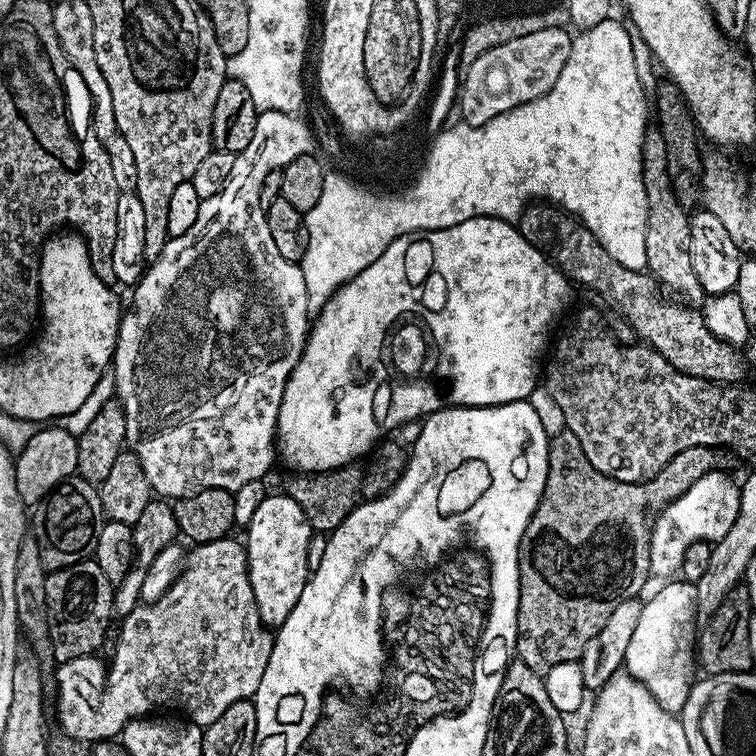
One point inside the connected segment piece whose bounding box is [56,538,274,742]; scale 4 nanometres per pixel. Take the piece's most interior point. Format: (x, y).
(200, 647)

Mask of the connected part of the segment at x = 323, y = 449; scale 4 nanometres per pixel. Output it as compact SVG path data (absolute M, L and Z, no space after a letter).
M493 216L466 218L466 222L458 226L446 226L429 232L411 232L409 236L390 242L382 258L370 262L370 266L366 266L362 274L343 284L315 317L308 340L304 344L302 358L292 371L282 394L282 406L276 423L279 459L285 460L290 467L296 468L292 470L300 474L333 472L336 468L357 463L361 459L359 456L367 457L387 437L384 436L387 432L392 432L411 420L419 421L442 407L492 408L495 404L528 400L542 376L542 361L550 348L548 335L557 331L556 323L559 322L560 315L567 310L571 296L574 296L573 285L568 277L558 270L558 266L537 248L530 246L530 242L526 242L515 223Z

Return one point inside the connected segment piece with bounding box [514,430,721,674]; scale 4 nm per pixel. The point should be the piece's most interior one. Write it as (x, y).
(587, 546)

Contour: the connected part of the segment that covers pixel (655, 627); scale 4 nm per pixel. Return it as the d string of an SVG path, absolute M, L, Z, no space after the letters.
M672 578L659 586L661 588L649 600L645 599L642 603L642 614L638 618L638 626L630 638L630 646L626 646L623 671L638 682L642 682L642 686L646 686L646 690L650 690L650 694L659 702L662 710L679 714L686 706L686 698L694 683L692 664L694 668L694 653L698 648L696 585L683 578Z

